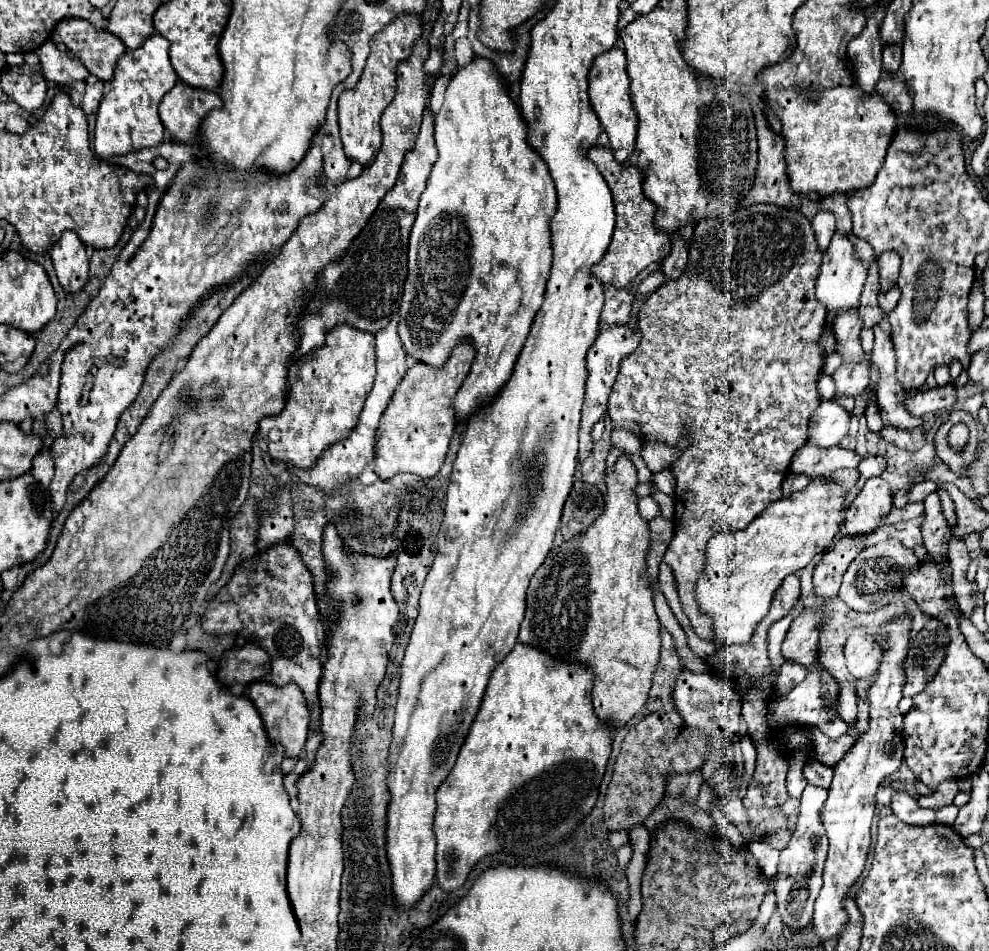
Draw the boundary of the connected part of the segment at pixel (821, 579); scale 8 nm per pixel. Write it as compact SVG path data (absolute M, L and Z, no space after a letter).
M846 536L822 556L814 570L814 590L820 598L832 598L838 594L846 568L862 548L862 536Z

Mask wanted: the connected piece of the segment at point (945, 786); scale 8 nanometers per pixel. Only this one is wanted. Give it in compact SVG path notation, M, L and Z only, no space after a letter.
M948 780L948 782L942 782L942 784L938 786L938 792L934 792L932 796L922 796L918 802L920 802L922 806L926 806L926 808L940 810L940 808L952 804L952 800L954 800L954 796L956 796L958 792L960 792L960 790L958 790L956 780Z

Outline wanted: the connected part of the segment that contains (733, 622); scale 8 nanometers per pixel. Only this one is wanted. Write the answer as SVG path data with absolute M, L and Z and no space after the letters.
M812 478L804 490L770 504L770 508L766 508L746 530L736 534L722 532L710 538L706 548L704 574L696 582L696 600L700 610L710 614L714 620L716 644L744 644L744 640L750 640L756 624L768 612L772 596L782 584L782 580L788 574L802 570L816 554L826 552L832 544L844 522L846 496L848 492L842 490L836 482L826 478Z

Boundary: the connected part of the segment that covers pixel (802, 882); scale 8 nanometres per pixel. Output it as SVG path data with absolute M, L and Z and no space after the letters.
M808 784L800 802L802 806L800 806L798 826L792 834L788 848L784 848L780 854L776 888L774 888L780 920L790 930L806 930L808 926L812 926L814 900L822 888L822 870L824 870L824 860L826 860L826 850L828 850L828 838L820 822L820 810L826 802L826 790Z

